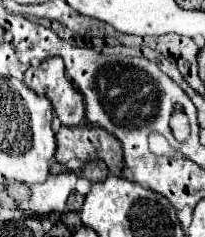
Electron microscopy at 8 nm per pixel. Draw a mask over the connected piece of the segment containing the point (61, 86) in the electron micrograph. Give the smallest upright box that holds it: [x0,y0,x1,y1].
[25,57,83,127]

